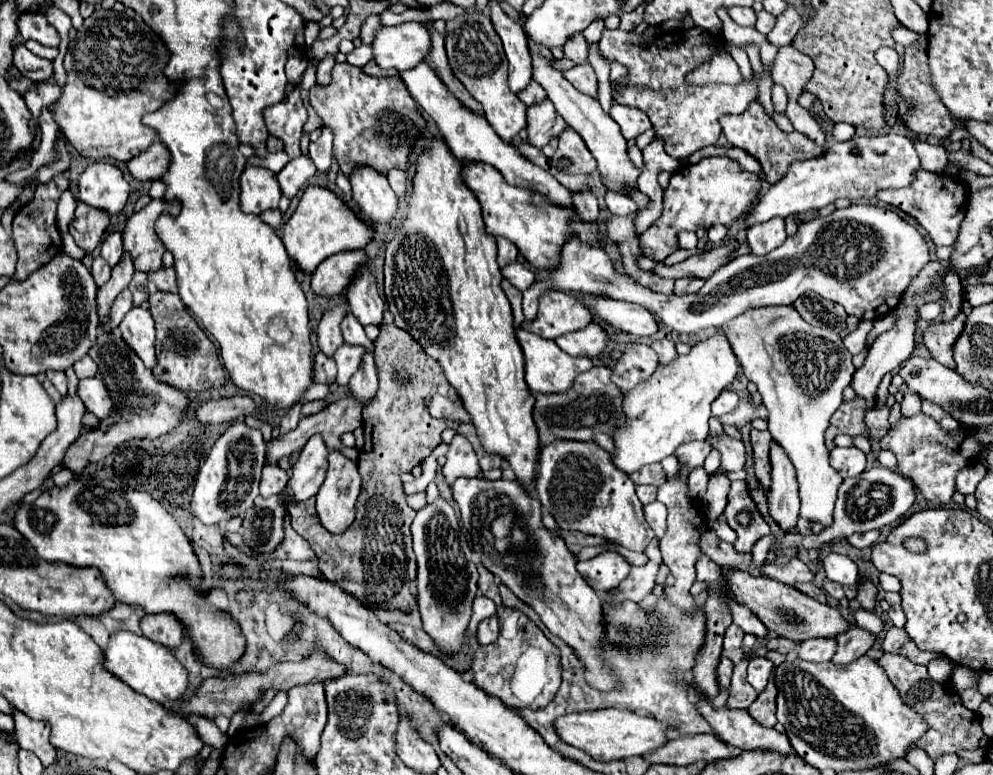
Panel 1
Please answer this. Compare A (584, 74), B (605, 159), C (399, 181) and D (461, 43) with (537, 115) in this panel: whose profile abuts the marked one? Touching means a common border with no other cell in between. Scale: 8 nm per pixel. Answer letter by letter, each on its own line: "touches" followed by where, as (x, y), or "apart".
A: apart
B: touches (556, 110)
C: apart
D: touches (526, 117)

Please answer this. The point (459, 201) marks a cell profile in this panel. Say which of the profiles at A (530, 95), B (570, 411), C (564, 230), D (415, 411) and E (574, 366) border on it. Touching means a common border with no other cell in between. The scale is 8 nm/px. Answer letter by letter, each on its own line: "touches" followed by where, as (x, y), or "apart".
A: apart
B: touches (534, 420)
C: touches (477, 199)
D: touches (424, 351)
E: touches (524, 360)

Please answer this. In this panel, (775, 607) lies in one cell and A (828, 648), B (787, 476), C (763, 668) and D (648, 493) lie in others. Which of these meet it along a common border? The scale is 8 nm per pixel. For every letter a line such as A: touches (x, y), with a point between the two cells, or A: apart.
A: touches (818, 637)
B: apart
C: apart
D: apart

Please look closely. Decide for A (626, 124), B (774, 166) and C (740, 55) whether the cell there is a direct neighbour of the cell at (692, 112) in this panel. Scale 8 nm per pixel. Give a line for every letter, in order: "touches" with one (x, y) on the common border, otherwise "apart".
A: touches (636, 108)
B: touches (734, 114)
C: touches (749, 78)

